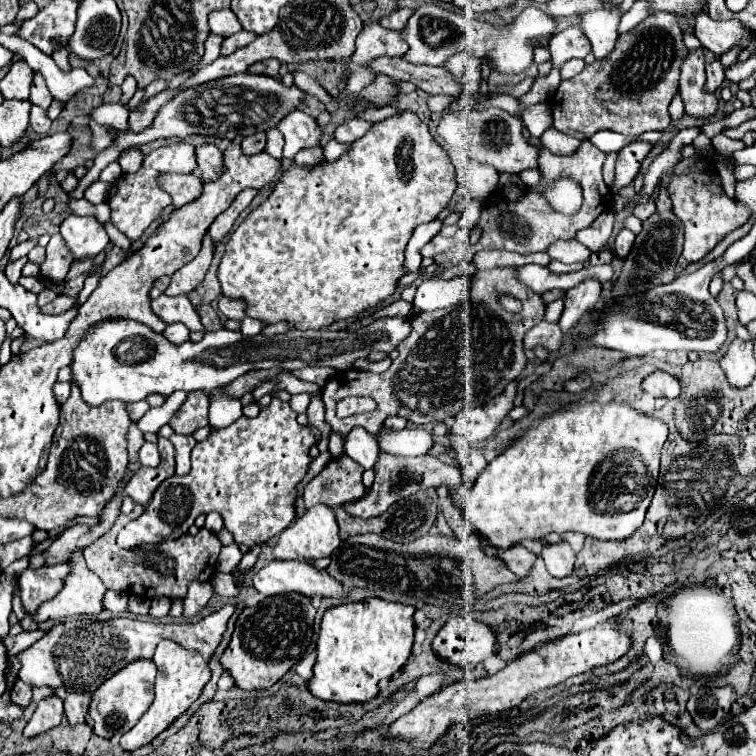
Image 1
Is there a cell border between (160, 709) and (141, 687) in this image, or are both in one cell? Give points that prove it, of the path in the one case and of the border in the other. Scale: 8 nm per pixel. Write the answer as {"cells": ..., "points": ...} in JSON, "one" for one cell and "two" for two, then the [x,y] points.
{"cells":"two","points":[[117,739],[122,738],[124,733],[132,729],[153,703],[153,698],[155,697],[153,686],[157,677],[157,665],[152,658]]}

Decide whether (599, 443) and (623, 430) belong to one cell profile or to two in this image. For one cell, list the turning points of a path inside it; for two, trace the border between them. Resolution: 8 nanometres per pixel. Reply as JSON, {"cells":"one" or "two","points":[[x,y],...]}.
{"cells":"one","points":[[604,427]]}

